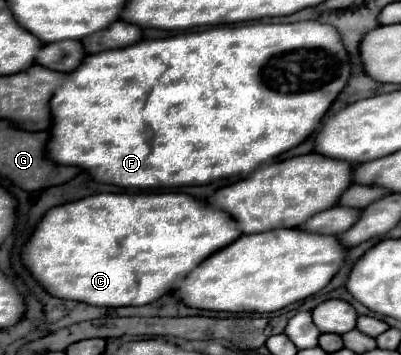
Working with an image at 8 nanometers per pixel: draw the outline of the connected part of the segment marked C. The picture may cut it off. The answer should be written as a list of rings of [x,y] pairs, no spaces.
[[[121,192],[121,194],[93,194],[75,202],[67,202],[61,206],[53,206],[49,208],[43,218],[39,220],[39,224],[35,226],[33,234],[29,236],[29,240],[25,242],[23,250],[21,250],[21,264],[31,272],[31,276],[55,298],[67,298],[67,300],[75,300],[75,302],[85,302],[91,306],[107,306],[107,308],[117,308],[117,306],[143,306],[149,304],[157,298],[161,298],[163,294],[171,292],[181,280],[185,280],[185,276],[197,266],[201,264],[201,260],[205,260],[207,256],[211,256],[213,252],[229,246],[233,240],[237,240],[237,236],[241,236],[241,232],[237,230],[237,226],[233,224],[233,220],[229,220],[229,216],[225,216],[225,212],[217,212],[213,208],[209,208],[205,202],[195,200],[189,194],[179,194],[179,192]]]

